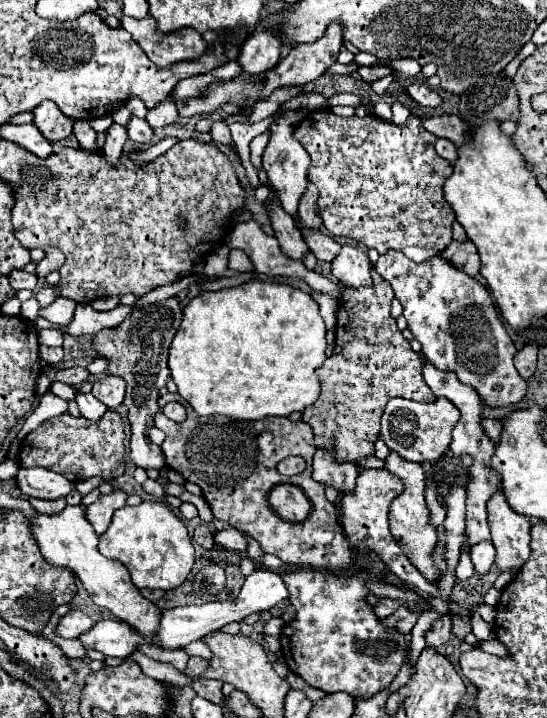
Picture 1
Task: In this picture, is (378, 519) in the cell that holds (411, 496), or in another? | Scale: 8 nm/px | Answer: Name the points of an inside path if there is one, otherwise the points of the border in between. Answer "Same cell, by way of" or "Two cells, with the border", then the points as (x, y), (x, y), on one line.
Two cells, with the border (384, 468), (403, 483), (403, 490), (391, 502), (389, 508), (390, 531), (401, 545), (402, 551), (412, 562), (412, 565), (430, 581)

